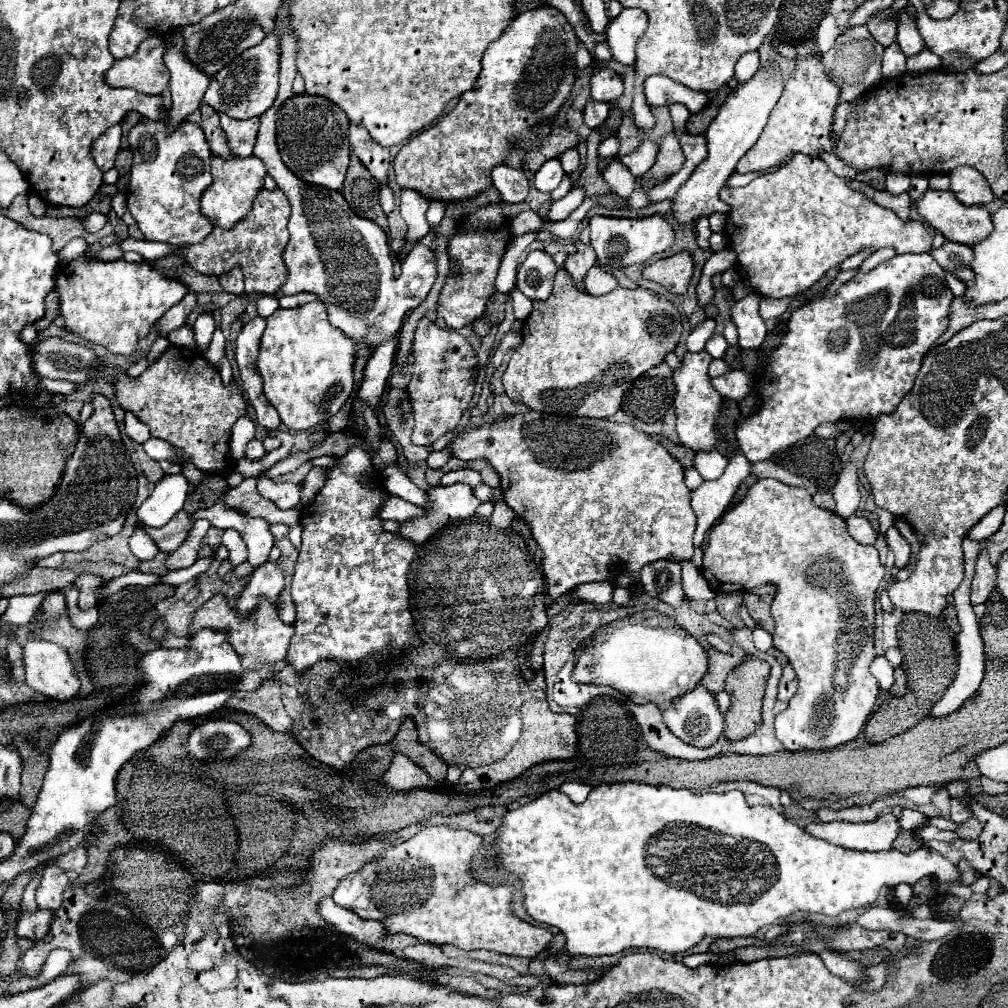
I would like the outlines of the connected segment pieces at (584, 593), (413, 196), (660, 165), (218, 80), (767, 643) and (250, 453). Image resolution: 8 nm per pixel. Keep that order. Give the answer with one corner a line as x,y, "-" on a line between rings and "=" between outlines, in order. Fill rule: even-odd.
600,581
600,583
584,583
572,589
572,595
582,599
582,601
590,601
590,603
612,603
612,595
614,595
614,585
608,581
=
402,191
400,197
400,213
404,217
404,221
408,223
408,243
406,249
410,249
414,243
418,243
426,233
430,233
430,225
426,219
426,211
428,211
428,199
424,199
424,195
420,195
418,191
=
670,129
670,131
666,131
666,133
662,135
658,159
656,159
654,167
648,171
648,175
652,175
652,177
672,175
672,173
676,173
682,165
684,165
684,154
680,146
680,141
676,139
676,129
=
270,33
258,45
246,49
228,67
224,67
210,79
210,87
206,89
204,101
232,119
260,117
264,111
272,107
278,93
278,71
280,71
278,61
280,61
278,39
274,33
=
756,627
754,629
754,645
758,651
770,651
774,645
772,645
772,635
768,631
764,631
762,627
=
252,439
252,441
246,445
246,457
248,457
248,459
252,459
252,461
258,461
258,459
262,459
264,455
266,455
266,449
264,449
262,441
258,441
258,439

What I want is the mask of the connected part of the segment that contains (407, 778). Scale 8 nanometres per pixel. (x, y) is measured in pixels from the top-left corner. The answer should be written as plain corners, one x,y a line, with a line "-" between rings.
395,754
386,775
384,785
398,791
410,791
410,789
424,789
427,782
431,782
428,773
413,763
407,756

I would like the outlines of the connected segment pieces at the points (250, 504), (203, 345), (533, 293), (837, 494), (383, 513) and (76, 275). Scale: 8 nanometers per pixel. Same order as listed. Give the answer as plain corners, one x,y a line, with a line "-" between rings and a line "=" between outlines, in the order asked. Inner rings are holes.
250,477
244,479
238,487
230,489
230,493
226,495
226,505
232,509
246,509
250,517
262,517
268,523
286,523
290,527
294,527
300,519
298,511
282,511
278,507
274,507
272,501
266,501
258,495
258,477
=
206,313
198,315
198,319
194,323
194,341
196,341
196,347
202,353
210,347
214,329
216,329
216,323
214,323
214,317
212,315
206,315
=
532,251
518,269
516,287
532,301
546,301
552,295
556,271
558,267
552,255
544,251
=
848,463
844,467
844,471
838,477
838,483
832,489
834,499
836,499
836,513
840,517
850,517
856,513
858,505
860,505
860,491
858,491
858,473
856,473
856,465
=
388,495
388,499
384,499
384,509
380,509
380,519
392,519
396,523
402,523
422,513
424,513
422,507
416,507
396,495
=
82,255
60,267
56,291
60,295
60,311
66,319
66,329
122,355
134,353
138,337
148,335
154,323
188,293
184,283
160,275
146,261
128,263
118,259
102,263
90,255

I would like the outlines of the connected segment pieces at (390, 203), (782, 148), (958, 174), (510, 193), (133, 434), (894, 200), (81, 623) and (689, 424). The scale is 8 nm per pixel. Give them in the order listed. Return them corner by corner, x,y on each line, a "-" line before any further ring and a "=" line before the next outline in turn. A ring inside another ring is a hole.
382,185
380,187
380,205
384,213
392,213
394,211
394,193
390,189
390,185
=
804,55
796,57
794,71
786,81
784,93
774,107
766,129
762,131
758,143
746,151
742,161
736,165
736,173
752,173
766,171
770,167
780,167
788,155
804,153
812,157
820,157
822,153
836,153
838,143
832,139
832,123
834,111
838,107
840,87
832,83
828,77
820,55
=
956,167
950,173
950,181
952,181
950,187
952,193
964,205
986,205
994,201
988,181
984,179
984,175
980,175
980,171
972,167
=
496,165
492,169
492,183
508,203
520,203
524,195
528,195
528,177
520,169
=
126,411
126,417
124,417
124,431
130,439
134,439
136,443
144,443
150,439
150,433
148,433
148,427
130,411
=
848,179
848,183
857,191
862,191
862,193
870,197
874,202
880,203
882,207
892,209
900,219
906,221
910,218
908,212
908,207
910,207
910,195
908,195
908,193
902,193
902,195
894,197
894,195
890,195
890,193
886,193
886,191
875,190
865,183
854,181
854,179
=
68,603
68,605
70,621
77,629
89,630
97,623
98,606
88,611
80,611
78,614
75,614
75,607
70,607
70,603
=
706,351
700,353
686,353
682,367
674,371
674,383
676,383
676,431
680,437
680,443
694,449
694,451
710,451
716,447
718,439
718,413
722,405
722,395
710,385
708,377
708,365
712,357

